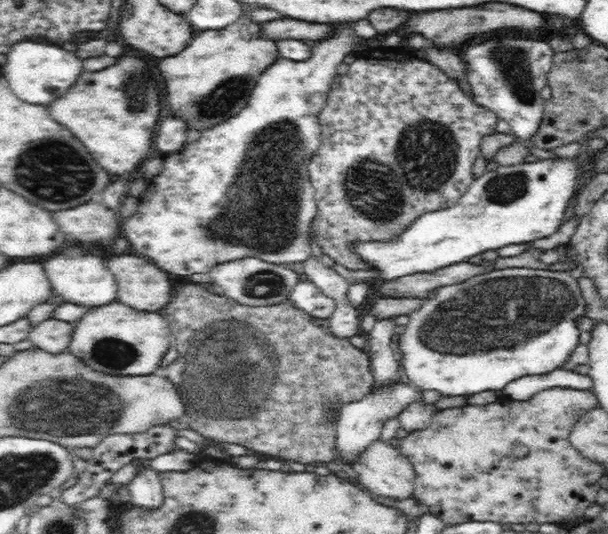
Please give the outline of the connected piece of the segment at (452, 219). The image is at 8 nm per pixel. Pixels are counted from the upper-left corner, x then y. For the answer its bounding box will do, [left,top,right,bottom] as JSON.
[348,158,581,285]

